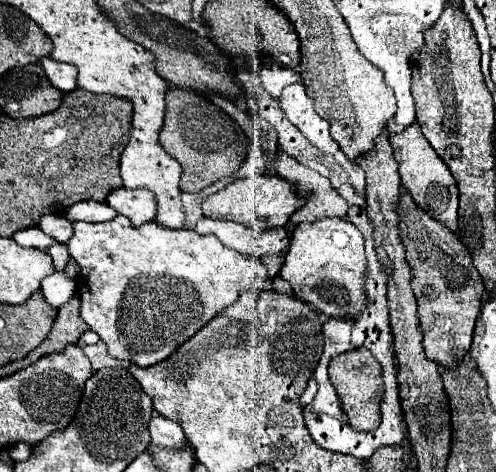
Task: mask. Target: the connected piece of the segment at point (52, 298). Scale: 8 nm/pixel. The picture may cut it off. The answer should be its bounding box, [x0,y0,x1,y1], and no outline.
[39,270,77,310]

